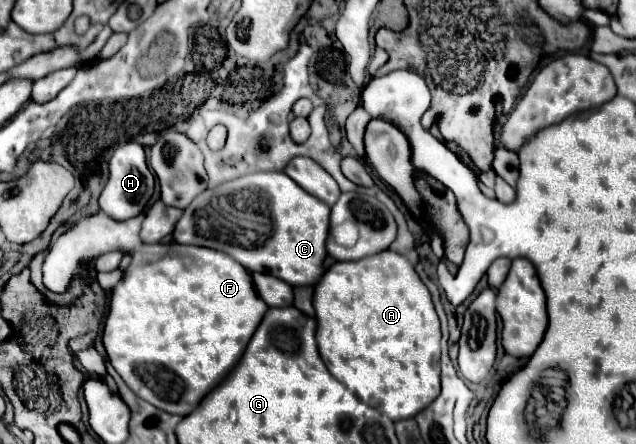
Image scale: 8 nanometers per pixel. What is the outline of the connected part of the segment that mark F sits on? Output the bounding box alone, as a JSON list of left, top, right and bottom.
[104,242,268,416]

